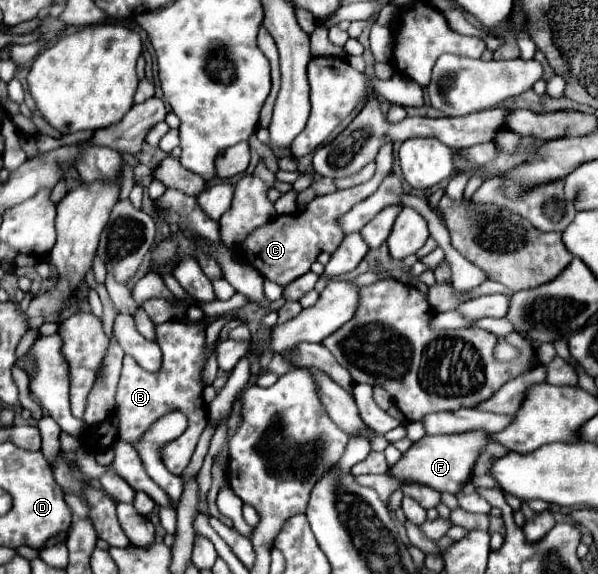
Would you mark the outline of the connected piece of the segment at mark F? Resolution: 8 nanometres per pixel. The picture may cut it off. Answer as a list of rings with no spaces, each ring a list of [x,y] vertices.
[[[469,432],[469,434],[445,434],[445,436],[425,436],[423,440],[415,442],[401,460],[389,468],[389,476],[393,476],[399,486],[403,484],[423,484],[437,492],[457,494],[465,482],[469,482],[475,458],[479,456],[481,448],[487,444],[489,434],[485,432]]]

